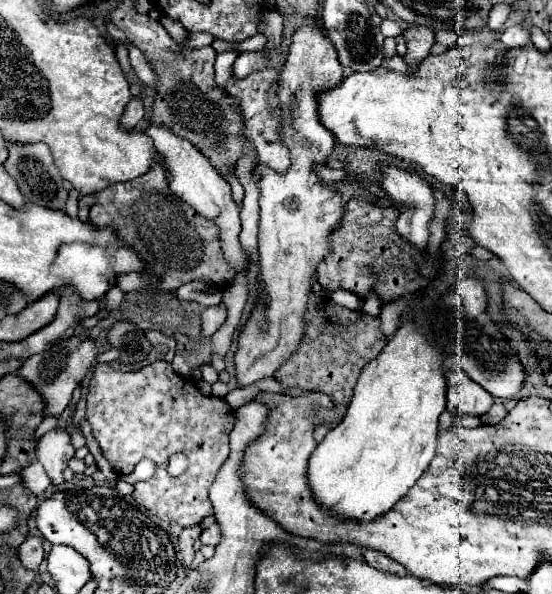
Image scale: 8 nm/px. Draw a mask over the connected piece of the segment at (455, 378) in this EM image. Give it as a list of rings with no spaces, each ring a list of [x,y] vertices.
[[[450,371],[448,379],[448,411],[452,415],[484,415],[494,403],[494,397],[476,385],[464,371]]]

